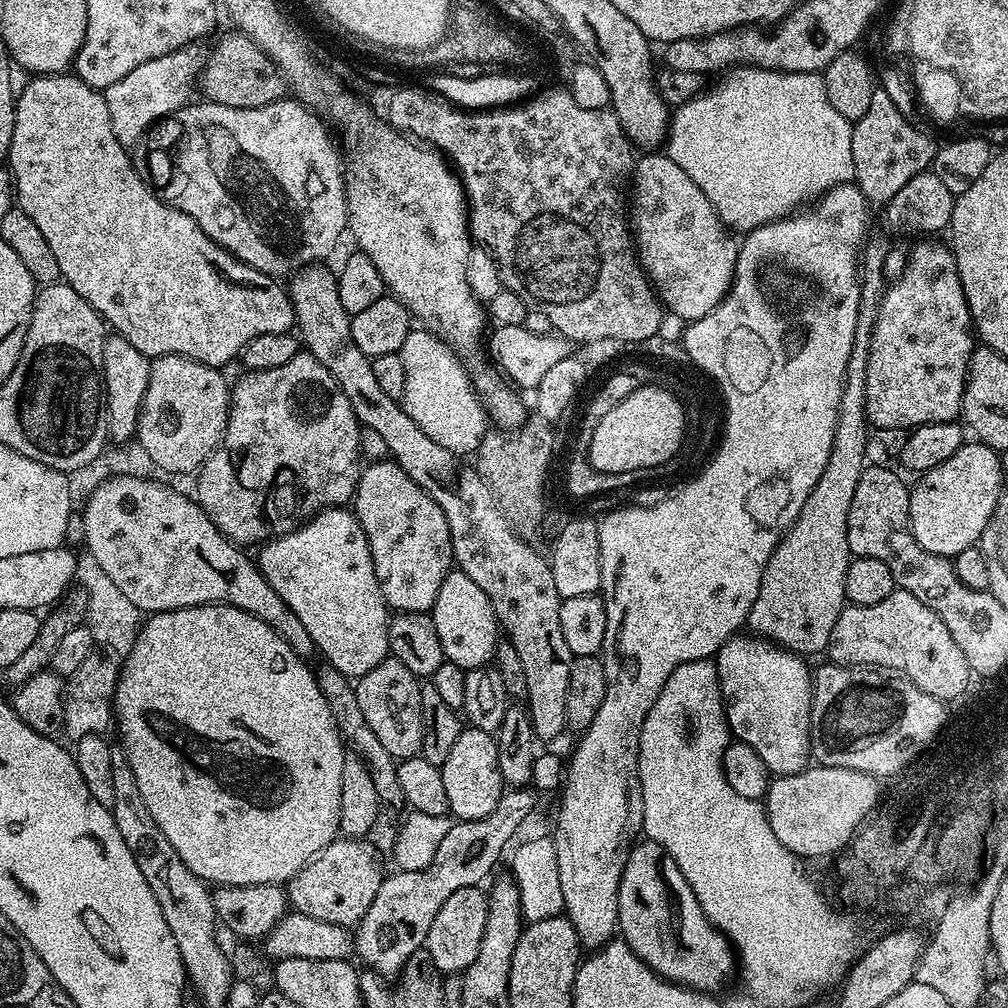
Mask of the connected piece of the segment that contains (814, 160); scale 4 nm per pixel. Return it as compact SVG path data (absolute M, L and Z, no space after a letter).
M737 66L731 69L725 76L728 77L717 88L710 89L711 87L709 87L703 94L695 96L692 100L679 105L671 113L670 127L666 137L666 153L669 158L673 159L690 176L691 181L698 186L698 189L702 190L702 193L713 204L717 214L729 229L736 232L738 230L740 234L747 234L758 226L769 224L770 221L784 219L787 215L791 215L798 207L815 201L834 186L851 184L855 181L854 154L852 153L851 146L853 121L842 118L842 114L838 114L838 110L834 110L834 106L830 106L830 98L820 95L824 90L824 77L821 73L778 72L771 68Z

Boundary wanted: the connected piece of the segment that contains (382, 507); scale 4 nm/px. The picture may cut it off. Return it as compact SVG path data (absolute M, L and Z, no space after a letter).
M383 459L361 471L354 511L366 534L374 574L389 609L393 613L431 613L442 582L454 568L450 526L446 514L442 514L442 506L413 482L395 460Z

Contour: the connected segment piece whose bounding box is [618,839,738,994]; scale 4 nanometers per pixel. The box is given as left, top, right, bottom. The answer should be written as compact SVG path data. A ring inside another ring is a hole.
M650 839L632 845L620 883L618 910L618 932L624 943L663 980L712 994L731 972L733 975L738 961L727 936L709 922L698 906L698 898L682 878L678 862Z

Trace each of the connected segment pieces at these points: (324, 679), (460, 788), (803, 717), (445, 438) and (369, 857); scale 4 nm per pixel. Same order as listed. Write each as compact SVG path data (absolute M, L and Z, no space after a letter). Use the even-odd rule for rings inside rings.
M331 666L319 669L316 681L326 698L326 706L330 706L330 714L334 714L334 722L338 726L345 745L359 756L366 766L366 770L370 770L370 779L374 782L374 790L378 792L381 805L388 807L389 804L392 808L403 809L405 807L404 795L402 786L398 786L398 774L396 773L397 757L392 756L390 750L386 750L386 746L382 746L382 742L378 742L374 730L370 730L370 725L366 723L366 718L358 706L355 683L349 677L343 676L337 668Z
M471 726L461 731L458 742L454 742L450 755L440 767L442 783L446 786L446 798L450 801L449 813L456 820L486 818L494 806L504 797L506 785L498 770L498 746L493 733L483 732Z
M737 634L730 637L716 651L714 657L729 733L735 739L746 742L746 746L751 746L758 753L758 758L766 762L773 777L798 774L803 768L809 767L812 760L810 706L813 673L810 668L808 672L807 662L809 661L803 655L796 655L795 652L789 652L771 640L757 638L752 634Z
M416 326L406 334L406 342L402 342L399 354L402 366L406 369L406 390L402 401L406 414L410 414L410 418L414 418L414 422L418 422L420 429L430 434L430 438L434 438L438 446L450 450L461 458L471 457L478 450L484 435L490 430L490 417L473 384L473 377L464 369L456 349L428 328Z
M337 838L330 842L309 864L293 876L286 885L288 903L310 918L355 926L370 910L378 886L382 886L386 869L380 861L380 852L368 838Z

